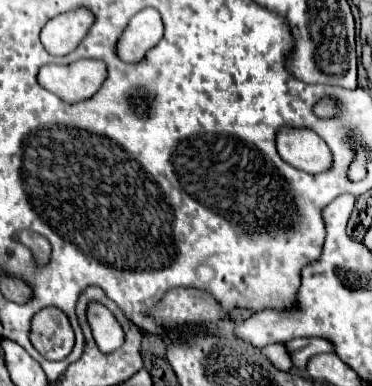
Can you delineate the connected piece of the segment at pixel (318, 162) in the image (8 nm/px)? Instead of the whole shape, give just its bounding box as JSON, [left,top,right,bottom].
[277,128,333,174]

